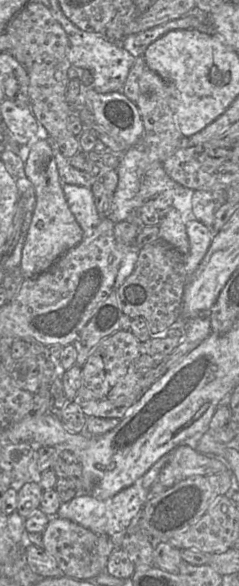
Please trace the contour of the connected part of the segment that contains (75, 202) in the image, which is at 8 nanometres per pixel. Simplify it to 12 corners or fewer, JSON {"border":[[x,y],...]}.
{"border":[[62,189],[84,237],[102,220],[92,189]]}

